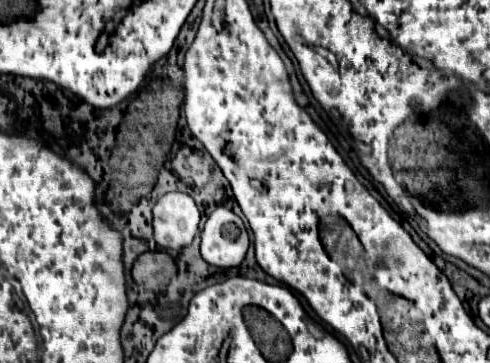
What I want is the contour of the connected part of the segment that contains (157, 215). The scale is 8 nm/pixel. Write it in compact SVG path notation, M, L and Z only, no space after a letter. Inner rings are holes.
M168 192L153 207L154 240L166 250L188 246L198 234L200 212L186 192Z

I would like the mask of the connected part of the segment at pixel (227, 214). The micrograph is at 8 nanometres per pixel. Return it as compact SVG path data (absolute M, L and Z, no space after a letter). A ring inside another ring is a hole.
M216 208L202 230L200 254L202 258L218 268L234 268L246 256L248 232L244 222L226 208Z

